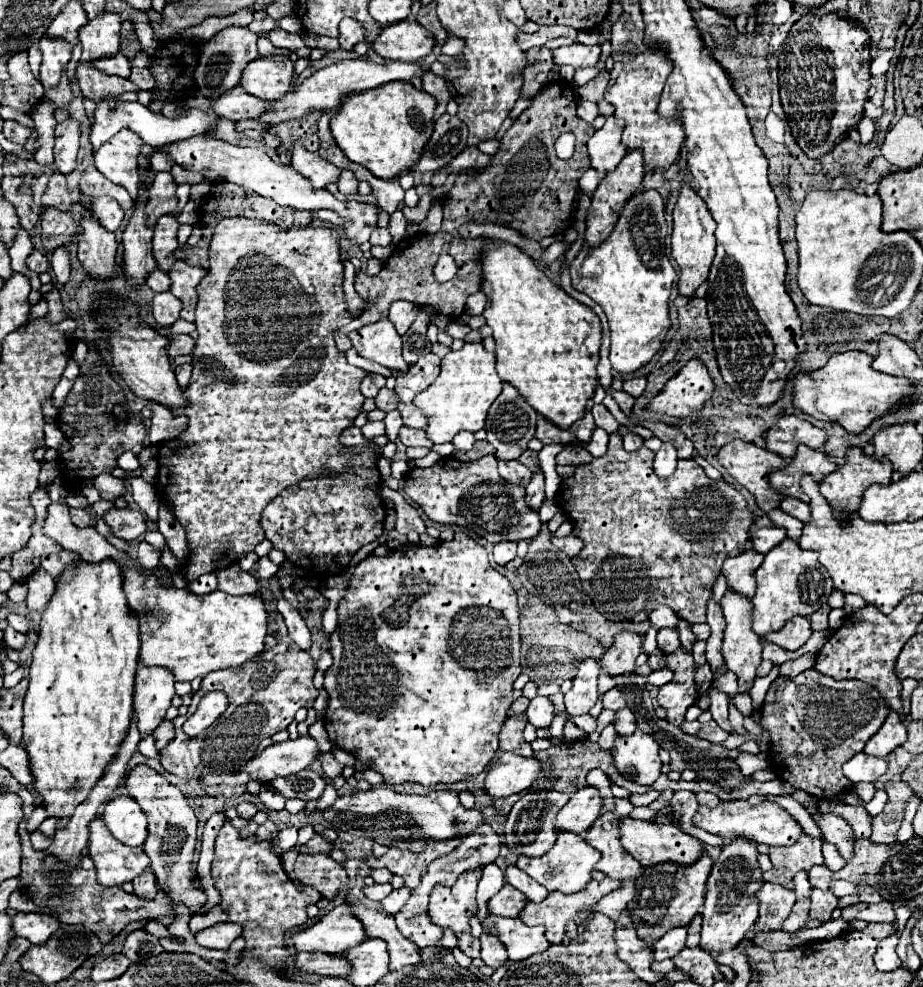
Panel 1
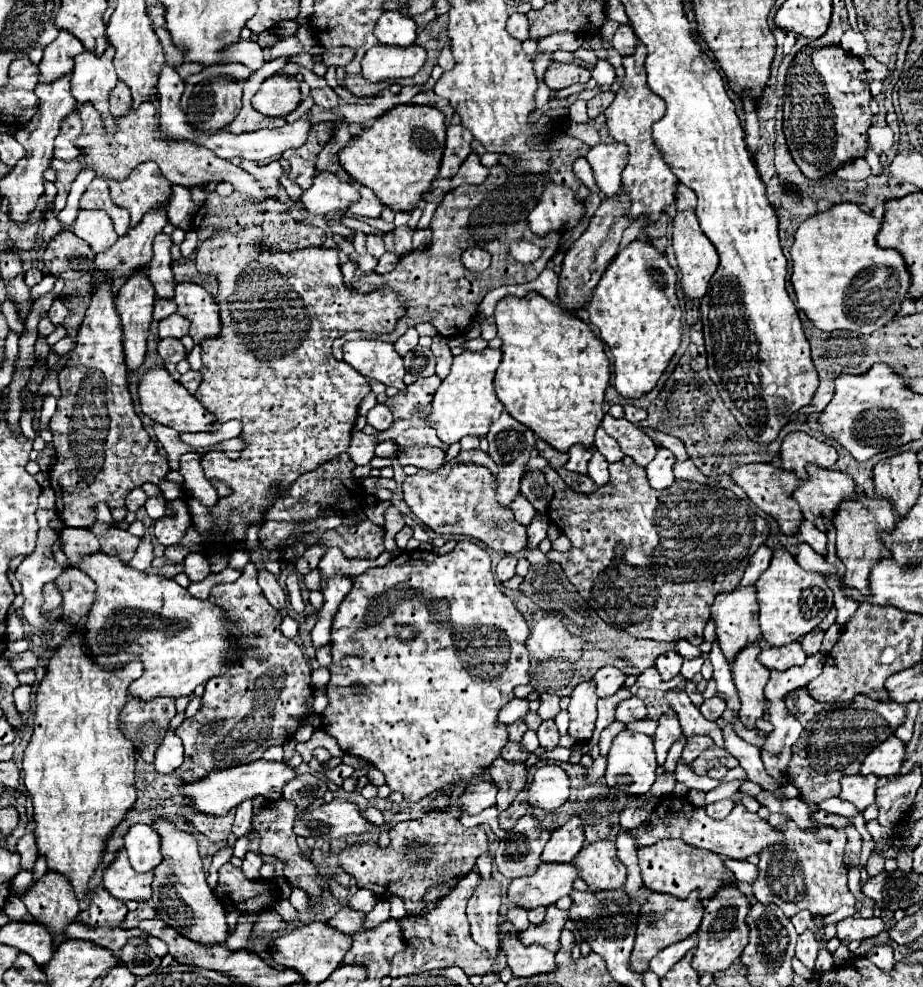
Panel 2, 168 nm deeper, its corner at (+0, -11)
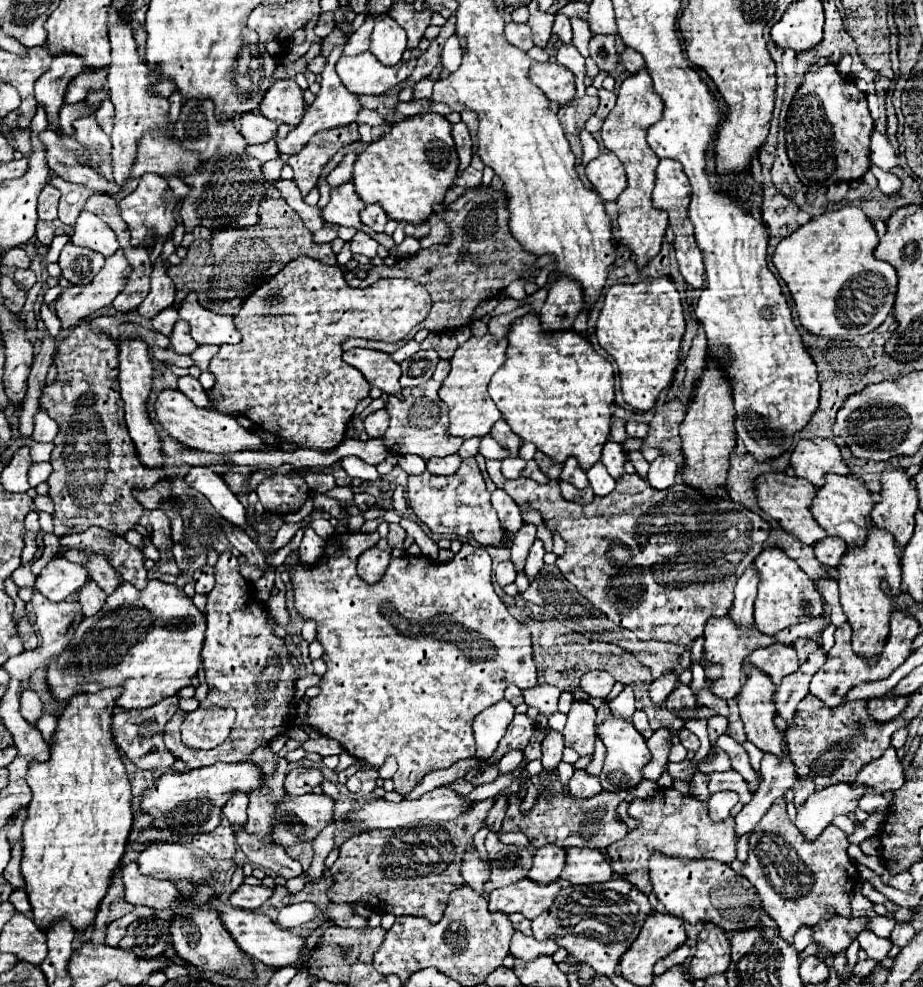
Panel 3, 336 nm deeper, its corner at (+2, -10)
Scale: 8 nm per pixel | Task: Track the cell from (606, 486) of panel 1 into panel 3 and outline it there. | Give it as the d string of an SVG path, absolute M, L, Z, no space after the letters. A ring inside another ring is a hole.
M486 461L486 465L490 479L516 501L520 511L540 511L546 527L566 541L566 553L556 561L562 575L610 621L622 629L634 631L640 641L656 639L688 645L700 637L708 619L724 617L730 611L738 577L764 549L764 541L770 533L770 525L744 505L704 497L698 489L684 483L666 489L662 495L640 479L638 473L624 475L606 497L594 497L590 505L578 505L562 499L558 481L548 481L544 485L526 477L510 481L500 473L500 461ZM670 539L676 541L666 545Z

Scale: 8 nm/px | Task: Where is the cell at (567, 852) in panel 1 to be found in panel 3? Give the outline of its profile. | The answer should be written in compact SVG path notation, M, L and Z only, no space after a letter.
M520 879L518 883L510 887L502 887L490 893L490 911L500 911L500 913L522 913L526 919L538 917L542 911L550 907L554 897L558 895L560 885L550 883L550 885L538 885L534 881Z

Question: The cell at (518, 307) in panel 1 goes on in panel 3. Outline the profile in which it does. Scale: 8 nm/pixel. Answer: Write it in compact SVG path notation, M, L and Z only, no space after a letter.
M528 313L528 315L520 317L520 319L516 319L514 325L512 325L512 329L510 329L510 333L508 333L506 361L504 361L502 367L492 375L490 385L488 385L488 393L490 393L492 401L496 403L496 407L500 409L502 419L510 425L510 429L512 429L520 439L534 443L534 445L538 447L538 451L546 453L552 461L564 463L568 457L576 457L576 459L578 459L578 465L580 465L584 471L588 471L594 463L600 461L600 457L602 457L602 447L604 447L606 441L610 439L610 425L612 425L612 409L610 409L610 405L614 403L614 371L612 371L612 365L592 349L590 341L586 341L586 339L580 337L578 333L574 333L574 331L558 331L558 333L552 333L552 335L544 335L542 329L540 329L538 317L536 317L534 313Z

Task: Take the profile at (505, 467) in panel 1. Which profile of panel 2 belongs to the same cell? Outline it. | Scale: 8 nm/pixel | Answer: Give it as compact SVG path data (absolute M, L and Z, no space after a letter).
M518 494L518 496L516 496L516 500L512 500L510 510L514 512L516 520L518 520L518 522L522 522L524 526L528 526L528 524L530 524L530 520L534 518L534 514L536 514L534 506L526 500L526 496L524 496L524 494Z

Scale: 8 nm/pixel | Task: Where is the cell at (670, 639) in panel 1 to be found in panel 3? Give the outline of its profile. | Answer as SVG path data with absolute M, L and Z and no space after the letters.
M666 673L664 677L656 679L650 685L650 699L654 705L662 705L664 699L672 693L672 689L676 687L676 675L674 673Z

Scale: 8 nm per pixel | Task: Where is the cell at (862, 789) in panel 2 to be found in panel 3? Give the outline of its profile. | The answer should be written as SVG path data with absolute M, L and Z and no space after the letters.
M848 783L830 785L818 793L812 793L804 805L798 807L796 827L802 831L806 841L814 841L826 825L832 823L836 815L854 813L860 797L866 793L866 787L854 787Z

